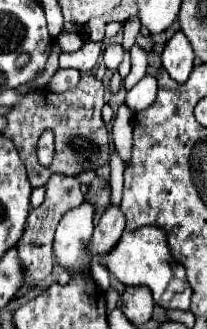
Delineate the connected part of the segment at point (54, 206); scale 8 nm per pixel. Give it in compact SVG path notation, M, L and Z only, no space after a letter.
M50 176L48 184L46 184L46 196L42 206L34 208L28 216L26 222L26 230L22 234L22 238L16 244L18 250L18 260L22 262L22 272L24 272L24 284L22 288L34 288L38 286L46 276L50 276L54 260L52 260L52 240L54 240L54 230L60 222L60 218L72 210L78 208L84 202L84 194L80 192L80 182L76 178L68 178L68 176Z

